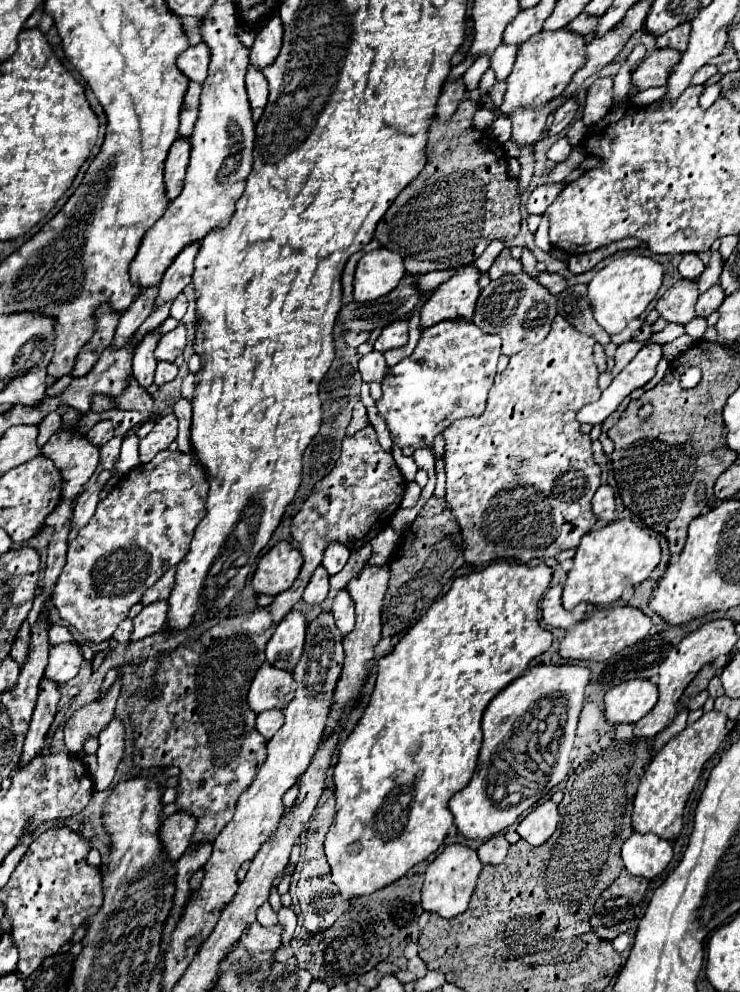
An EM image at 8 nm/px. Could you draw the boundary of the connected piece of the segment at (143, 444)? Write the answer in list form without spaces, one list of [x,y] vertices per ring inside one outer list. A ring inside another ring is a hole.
[[[167,414],[161,420],[157,420],[153,430],[139,442],[141,464],[151,462],[151,458],[155,458],[155,454],[159,454],[161,450],[169,448],[169,444],[175,438],[177,438],[177,418],[173,414]]]

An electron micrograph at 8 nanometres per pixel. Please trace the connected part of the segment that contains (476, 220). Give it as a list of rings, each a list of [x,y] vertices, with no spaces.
[[[465,94],[451,120],[445,122],[433,120],[427,144],[429,156],[427,166],[397,196],[387,214],[377,224],[375,240],[379,240],[385,248],[401,254],[401,258],[405,260],[407,274],[419,276],[433,270],[451,270],[467,266],[473,260],[477,260],[493,240],[505,242],[519,234],[521,228],[519,182],[515,178],[509,178],[507,174],[507,156],[503,146],[495,142],[487,130],[477,130],[473,126],[473,116],[477,110],[479,104]]]

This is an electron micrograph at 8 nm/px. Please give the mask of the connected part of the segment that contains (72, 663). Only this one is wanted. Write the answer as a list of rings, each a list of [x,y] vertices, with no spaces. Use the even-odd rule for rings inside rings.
[[[77,642],[51,646],[45,676],[55,680],[57,684],[63,684],[77,676],[81,662],[83,662],[83,654],[81,654],[81,646]]]

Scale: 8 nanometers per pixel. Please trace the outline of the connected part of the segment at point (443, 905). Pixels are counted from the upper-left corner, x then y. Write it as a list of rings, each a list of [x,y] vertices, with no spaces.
[[[461,844],[447,846],[425,872],[425,884],[423,884],[423,892],[421,892],[423,910],[435,912],[447,920],[463,914],[469,906],[469,900],[471,900],[471,894],[475,890],[477,876],[481,872],[481,868],[483,868],[483,864],[479,862],[475,850],[461,846]]]

